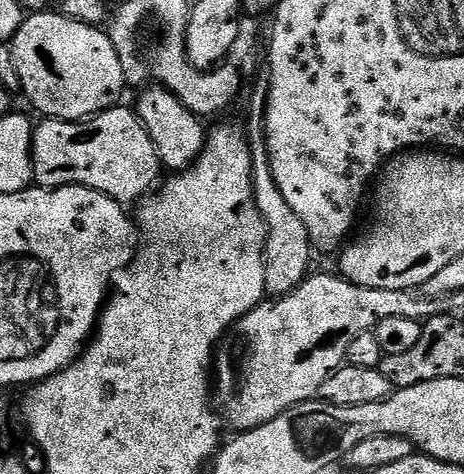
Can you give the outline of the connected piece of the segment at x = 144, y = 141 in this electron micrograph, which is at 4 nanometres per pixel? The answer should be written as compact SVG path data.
M117 104L111 110L103 110L101 114L79 122L48 118L41 126L39 123L32 132L32 172L35 181L44 188L85 186L110 196L116 202L129 204L136 201L139 203L145 197L143 194L155 184L156 177L162 174L162 167L152 137L140 123L135 109L128 107L127 110L124 104Z

